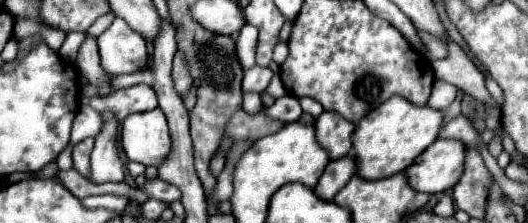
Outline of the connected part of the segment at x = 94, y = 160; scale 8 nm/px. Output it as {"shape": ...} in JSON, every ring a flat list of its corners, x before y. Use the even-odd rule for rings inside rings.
{"shape":[[104,113,106,125,102,133,96,137,96,145,90,157,90,181,92,183,122,183,124,181,124,167,116,153,116,131,118,121]]}

